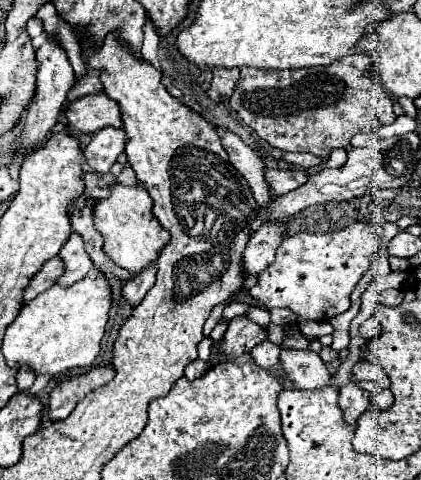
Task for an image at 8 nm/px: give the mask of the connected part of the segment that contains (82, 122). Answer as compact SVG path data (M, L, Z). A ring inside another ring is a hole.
M103 93L77 99L77 103L67 107L65 115L67 127L81 133L95 133L105 127L123 127L119 103Z

